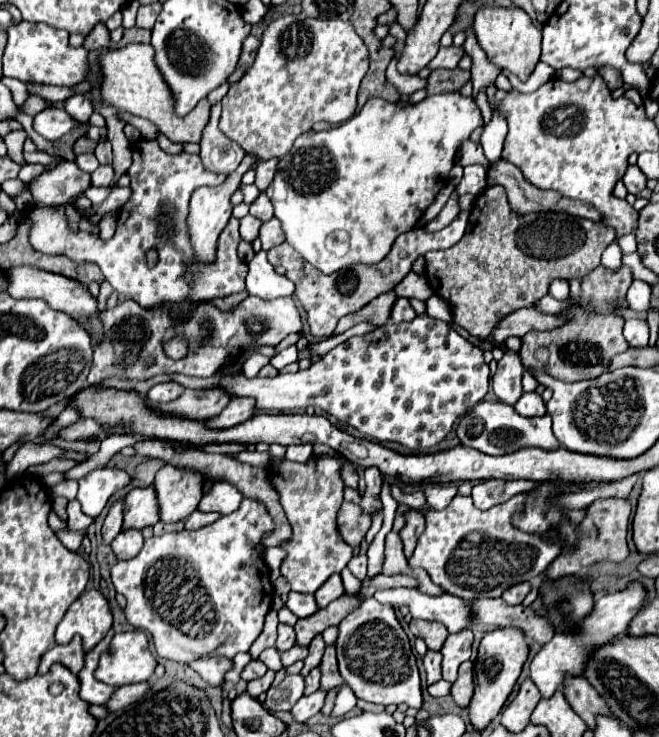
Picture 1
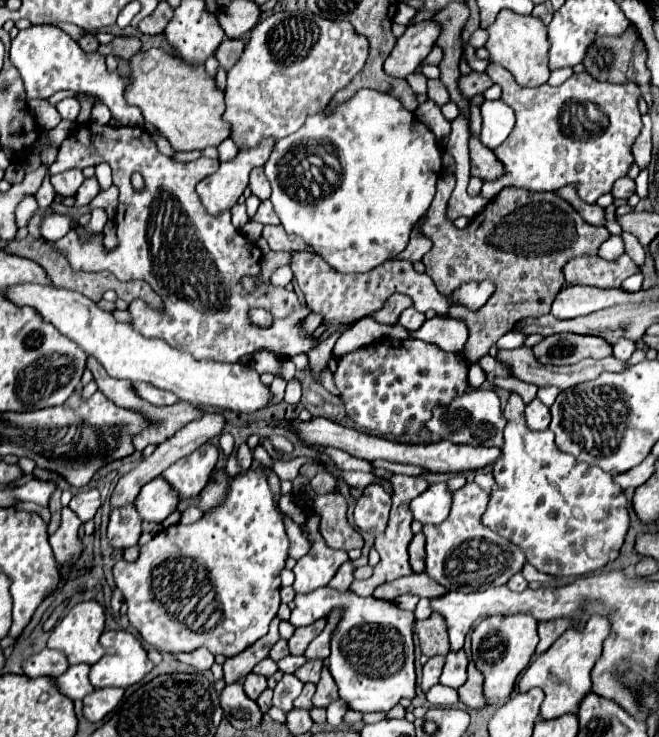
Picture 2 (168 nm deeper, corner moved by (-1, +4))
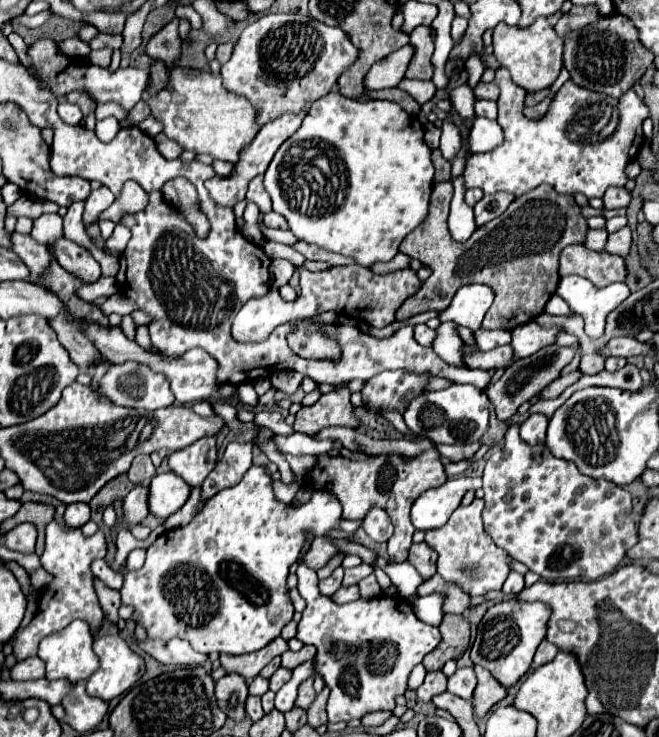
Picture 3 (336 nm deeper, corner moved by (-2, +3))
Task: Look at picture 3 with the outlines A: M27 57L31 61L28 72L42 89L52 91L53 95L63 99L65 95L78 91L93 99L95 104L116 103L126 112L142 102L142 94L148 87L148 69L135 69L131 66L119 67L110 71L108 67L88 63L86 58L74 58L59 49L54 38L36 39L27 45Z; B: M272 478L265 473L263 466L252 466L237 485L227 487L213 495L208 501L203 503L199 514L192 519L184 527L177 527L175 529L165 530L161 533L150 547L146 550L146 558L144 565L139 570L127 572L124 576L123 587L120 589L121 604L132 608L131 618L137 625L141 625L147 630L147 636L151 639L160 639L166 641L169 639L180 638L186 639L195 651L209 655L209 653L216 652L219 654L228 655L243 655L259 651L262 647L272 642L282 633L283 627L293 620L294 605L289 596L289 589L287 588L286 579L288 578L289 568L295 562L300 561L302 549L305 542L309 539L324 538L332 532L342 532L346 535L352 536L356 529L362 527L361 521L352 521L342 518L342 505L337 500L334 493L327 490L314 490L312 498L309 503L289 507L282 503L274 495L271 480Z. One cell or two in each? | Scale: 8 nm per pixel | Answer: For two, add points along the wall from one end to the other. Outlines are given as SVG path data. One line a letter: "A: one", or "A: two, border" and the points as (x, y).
A: one
B: one

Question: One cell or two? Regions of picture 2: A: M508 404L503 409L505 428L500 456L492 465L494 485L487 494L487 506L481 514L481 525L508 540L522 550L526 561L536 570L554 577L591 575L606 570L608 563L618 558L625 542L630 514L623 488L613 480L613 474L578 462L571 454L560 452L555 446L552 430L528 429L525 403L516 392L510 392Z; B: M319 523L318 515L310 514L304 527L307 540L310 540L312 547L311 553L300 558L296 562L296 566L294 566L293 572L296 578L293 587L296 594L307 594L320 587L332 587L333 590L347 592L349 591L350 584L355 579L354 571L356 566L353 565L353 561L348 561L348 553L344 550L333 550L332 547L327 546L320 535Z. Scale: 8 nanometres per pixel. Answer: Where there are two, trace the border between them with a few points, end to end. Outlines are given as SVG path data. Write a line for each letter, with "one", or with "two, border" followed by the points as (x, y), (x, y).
A: one
B: two, border (347, 561), (335, 572), (327, 586)

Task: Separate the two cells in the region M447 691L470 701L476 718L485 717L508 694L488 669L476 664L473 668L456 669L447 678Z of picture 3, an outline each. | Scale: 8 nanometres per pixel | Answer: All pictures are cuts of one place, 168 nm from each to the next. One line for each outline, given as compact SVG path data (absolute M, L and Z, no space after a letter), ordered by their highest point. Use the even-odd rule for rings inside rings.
M476 664L472 669L477 678L477 684L470 703L474 709L474 716L483 718L508 694L508 691L506 687L497 682L495 676L488 669Z
M461 667L447 678L447 691L461 697L461 699L471 701L476 684L477 678L474 669L472 667Z

